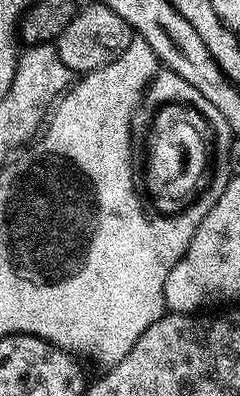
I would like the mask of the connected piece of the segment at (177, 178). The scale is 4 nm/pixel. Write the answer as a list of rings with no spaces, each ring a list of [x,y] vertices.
[[[188,104],[159,105],[151,117],[151,124],[152,133],[148,136],[148,192],[156,199],[155,211],[165,214],[179,212],[189,203],[209,171],[210,129],[203,116]]]

